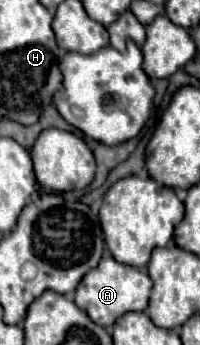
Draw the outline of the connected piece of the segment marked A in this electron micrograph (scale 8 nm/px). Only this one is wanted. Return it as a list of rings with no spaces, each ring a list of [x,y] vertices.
[[[112,256],[102,258],[96,268],[92,268],[76,288],[76,306],[86,310],[88,316],[102,328],[114,326],[114,322],[126,312],[142,312],[148,306],[152,290],[152,280],[144,270],[116,262]]]

